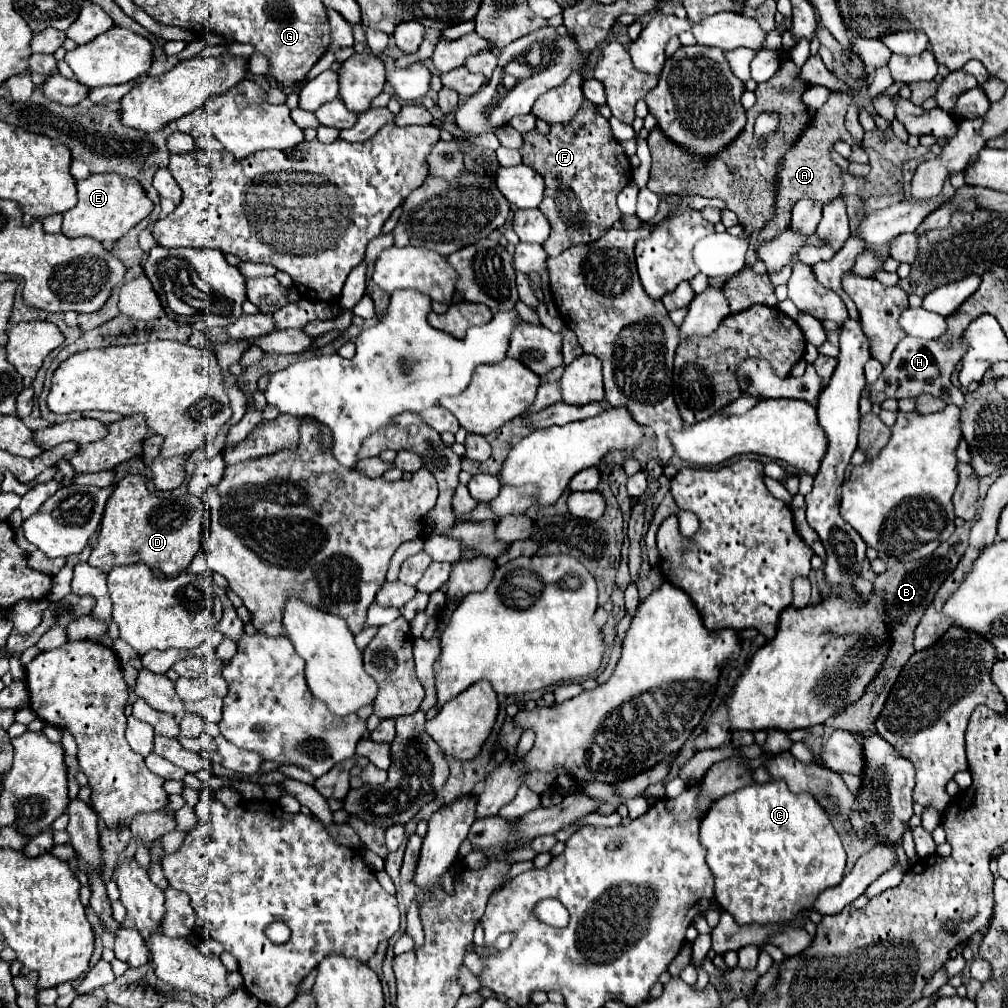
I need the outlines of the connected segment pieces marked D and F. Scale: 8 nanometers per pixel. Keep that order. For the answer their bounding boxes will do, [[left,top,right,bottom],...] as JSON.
[[88,475,208,575],[520,101,632,255]]

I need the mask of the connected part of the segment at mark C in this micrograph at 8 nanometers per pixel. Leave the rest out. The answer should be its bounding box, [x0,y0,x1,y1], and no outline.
[700,779,846,925]

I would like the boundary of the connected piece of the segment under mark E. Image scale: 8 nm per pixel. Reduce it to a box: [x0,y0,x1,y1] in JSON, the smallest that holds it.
[62,173,154,241]

